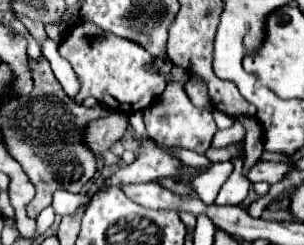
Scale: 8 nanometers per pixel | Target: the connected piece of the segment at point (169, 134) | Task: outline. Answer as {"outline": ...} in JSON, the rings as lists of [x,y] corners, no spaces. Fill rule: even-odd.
{"outline":[[[173,67],[173,83],[165,87],[165,91],[157,97],[153,105],[149,105],[149,109],[143,109],[145,129],[149,137],[155,139],[159,145],[165,145],[165,147],[177,145],[191,151],[197,149],[197,153],[205,153],[211,145],[213,135],[217,133],[217,125],[213,121],[211,109],[199,109],[189,101],[183,89],[185,83],[187,83],[187,73],[181,67]]]}

